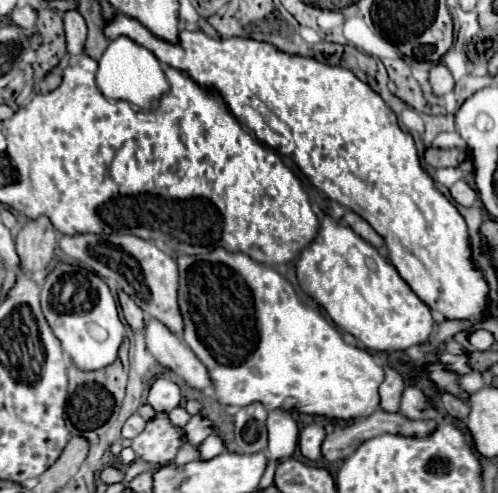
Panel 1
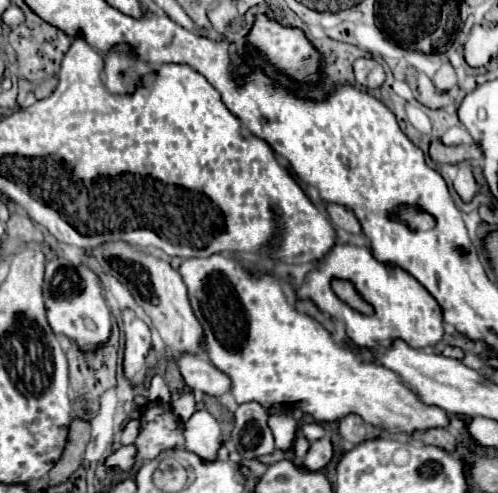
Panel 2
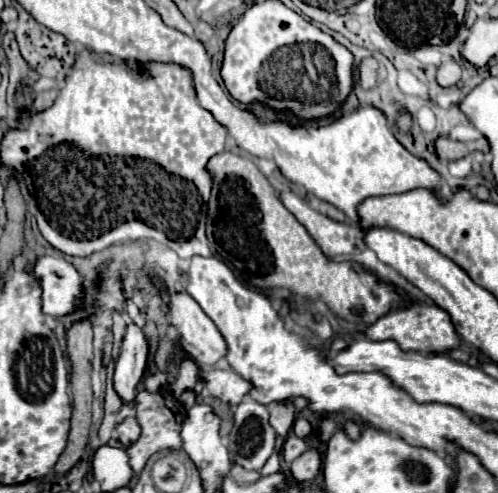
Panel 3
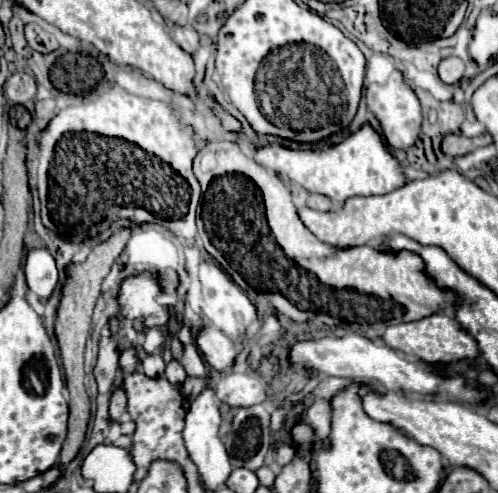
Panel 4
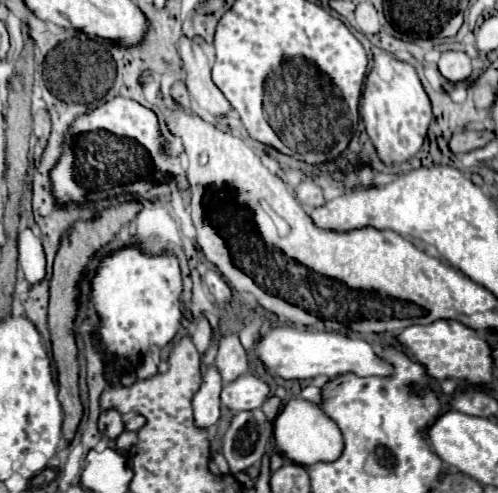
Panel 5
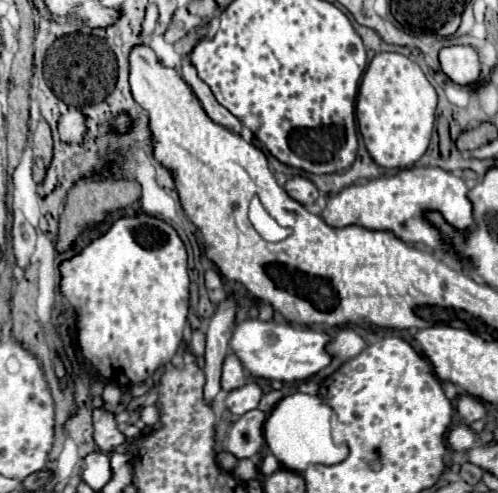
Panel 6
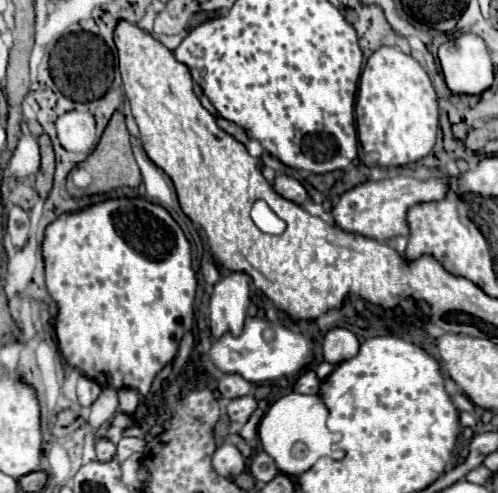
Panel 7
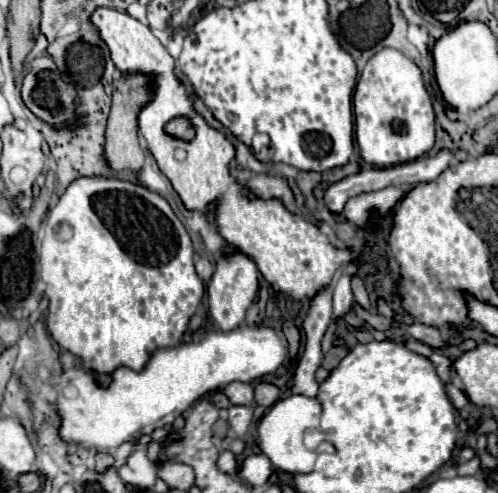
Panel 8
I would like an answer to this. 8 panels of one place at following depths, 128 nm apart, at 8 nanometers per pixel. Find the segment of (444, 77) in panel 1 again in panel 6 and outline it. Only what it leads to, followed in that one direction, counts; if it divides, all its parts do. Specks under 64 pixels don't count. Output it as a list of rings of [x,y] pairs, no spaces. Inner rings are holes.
[[[448,46],[440,50],[442,72],[456,84],[472,84],[480,78],[478,54],[472,46]]]

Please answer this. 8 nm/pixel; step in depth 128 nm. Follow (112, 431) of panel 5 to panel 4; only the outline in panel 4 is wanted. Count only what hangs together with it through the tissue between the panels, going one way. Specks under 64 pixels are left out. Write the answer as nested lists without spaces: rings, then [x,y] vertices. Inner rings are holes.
[[[118,386],[118,388],[114,390],[114,394],[112,394],[112,400],[110,400],[110,418],[112,418],[112,420],[118,422],[120,414],[126,410],[126,402],[128,402],[126,392],[124,392],[124,388]]]

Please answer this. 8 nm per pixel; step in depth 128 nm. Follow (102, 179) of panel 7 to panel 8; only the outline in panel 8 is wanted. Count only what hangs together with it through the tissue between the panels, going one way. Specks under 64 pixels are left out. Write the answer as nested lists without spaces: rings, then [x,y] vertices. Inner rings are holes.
[[[122,76],[114,84],[114,98],[112,98],[112,112],[106,126],[106,144],[104,144],[104,158],[112,170],[130,170],[138,172],[144,164],[144,152],[138,144],[136,132],[136,108],[148,100],[148,88],[144,88],[144,80],[140,76]]]

